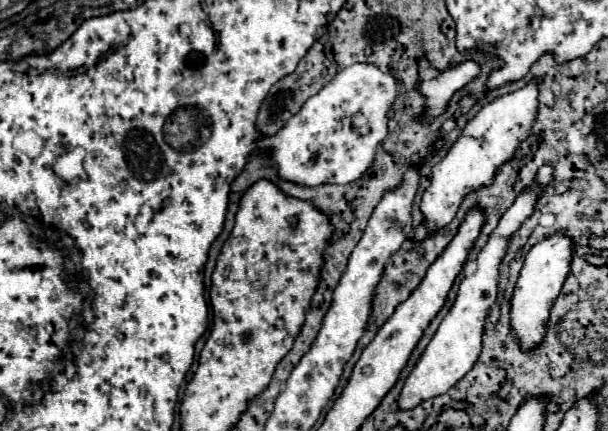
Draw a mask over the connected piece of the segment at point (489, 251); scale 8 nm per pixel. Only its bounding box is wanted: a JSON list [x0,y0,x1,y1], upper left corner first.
[398,165,552,409]

